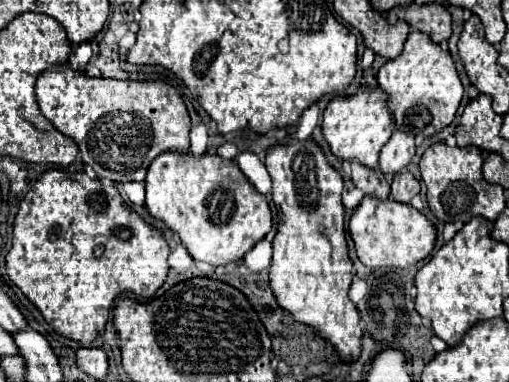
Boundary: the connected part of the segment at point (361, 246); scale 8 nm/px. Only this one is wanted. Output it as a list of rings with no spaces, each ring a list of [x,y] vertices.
[[[366,195],[360,201],[360,205],[354,209],[348,229],[350,229],[350,235],[356,245],[356,253],[358,253],[360,261],[368,267],[400,267],[400,269],[410,267],[410,265],[426,259],[432,253],[434,243],[436,243],[436,229],[422,211],[418,211],[406,203],[394,201],[394,199],[378,199],[372,195]]]

